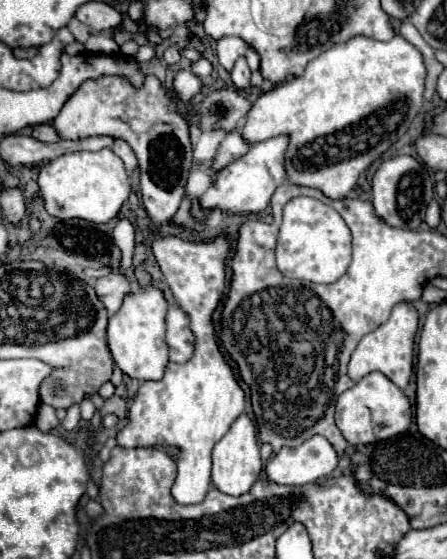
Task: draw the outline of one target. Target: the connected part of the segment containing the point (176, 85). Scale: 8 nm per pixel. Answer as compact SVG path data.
M177 71L173 79L173 93L179 103L189 103L203 89L203 79L191 71Z

